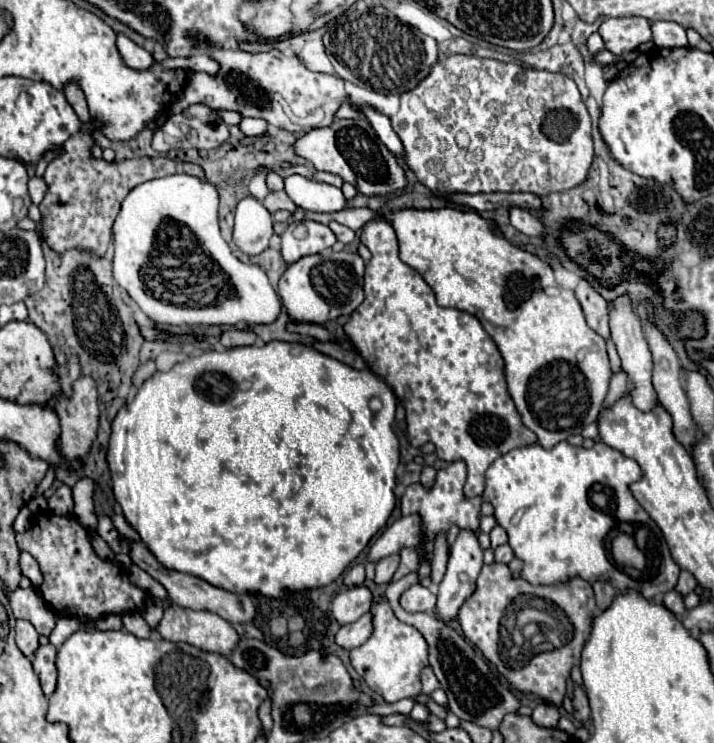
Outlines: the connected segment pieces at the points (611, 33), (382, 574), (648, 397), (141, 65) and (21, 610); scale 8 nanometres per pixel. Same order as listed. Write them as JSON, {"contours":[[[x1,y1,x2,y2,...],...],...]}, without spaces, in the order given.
{"contours":[[[609,17,601,23,599,35,611,53,623,55,651,41,651,27,645,17]],[[389,555,389,557,381,559,375,569,375,583,377,585,391,583,391,577,397,571,397,567,399,567,399,555]],[[629,293,619,295,617,299,609,301,609,323,611,323,611,339,615,341,617,353,621,357,621,365,629,375,627,389,629,389,629,393,633,397,633,403,641,411,651,411,655,401,657,401,655,389,651,385,651,351,647,347,647,341,645,341,645,335,643,335,643,327,641,327,641,319,635,313,633,299,631,299]],[[117,35,117,49,123,57,123,63,131,69,151,69,151,65,155,63,155,59,141,47,137,47,135,43,131,43,125,35]],[[1,583,7,599,9,599,9,605,11,605,11,611,17,619,25,619,29,623,33,623,33,627,37,629,39,635,45,635,49,637,49,633,53,631,55,623,57,623,57,613,51,609,51,605,47,605,47,601,43,601,39,589,35,587,29,587,29,589,15,589,15,591,9,591,3,583]]]}

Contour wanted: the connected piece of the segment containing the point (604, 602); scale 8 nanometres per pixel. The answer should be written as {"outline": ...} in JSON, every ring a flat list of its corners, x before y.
{"outline":[[595,581,595,583,593,583,593,591,595,591,595,597,597,597,597,607,599,607,599,609,609,607,609,603,611,603,613,597,615,597,615,589,613,589,613,585,607,583,607,581]]}

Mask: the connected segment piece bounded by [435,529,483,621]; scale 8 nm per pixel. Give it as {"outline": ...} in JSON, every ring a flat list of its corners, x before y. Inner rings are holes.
{"outline":[[461,529,457,541,449,551,447,573,439,583,435,612,440,619,449,621,457,617,459,607,475,589,475,579,481,567,483,567,483,549,479,547,477,535,467,533,467,529]]}

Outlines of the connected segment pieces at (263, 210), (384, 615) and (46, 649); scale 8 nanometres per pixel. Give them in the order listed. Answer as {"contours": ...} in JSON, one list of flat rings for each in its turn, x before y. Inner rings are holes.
{"contours":[[[245,197,235,209,233,239,237,247,247,255,259,255,269,247,273,235,273,219,267,207,255,199]],[[383,601,371,607,373,613,373,635,361,647,351,649,351,665,367,687,379,693,387,703,395,703,405,697,421,693,419,671,427,665,427,643,423,635,407,623,401,623,393,609]],[[49,643,49,645,41,645,33,657,33,669,37,671,37,675,41,679,41,687,43,687,45,697,51,697,51,693,55,691,55,685,57,685,55,655,57,655,57,649]]]}

